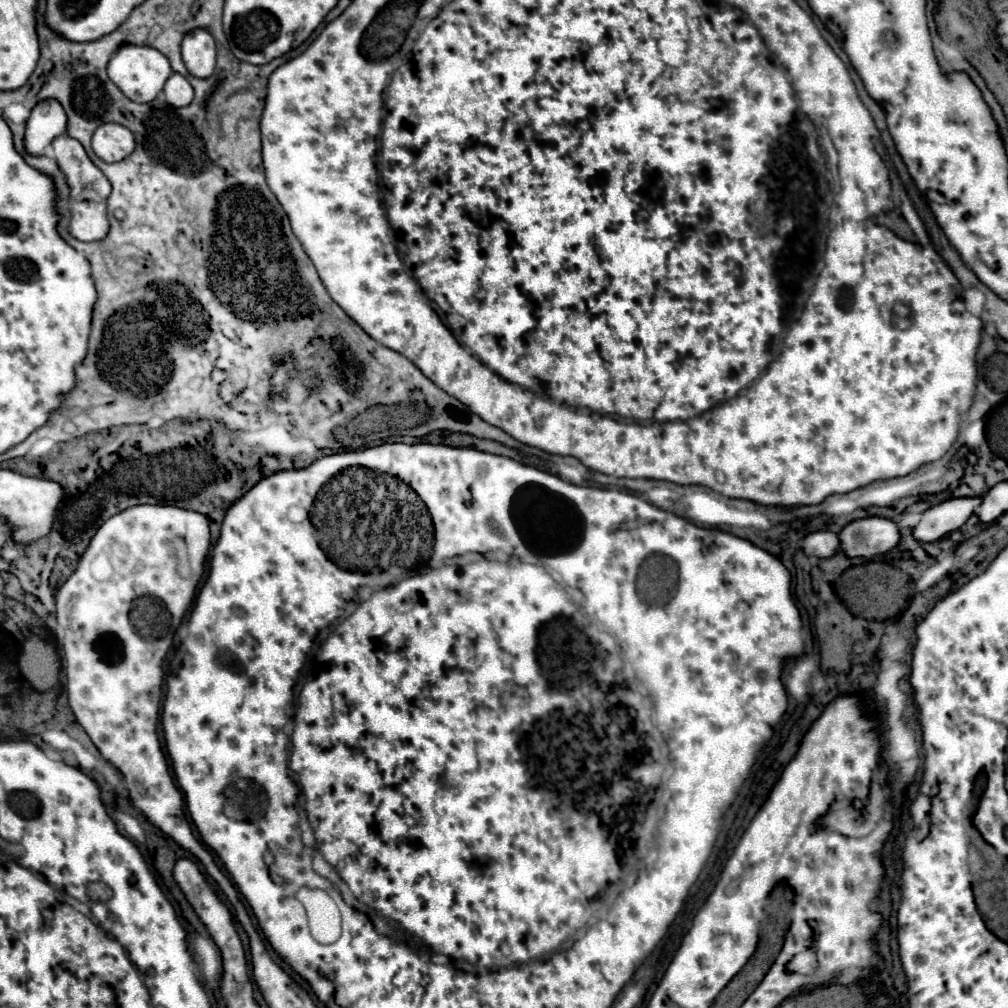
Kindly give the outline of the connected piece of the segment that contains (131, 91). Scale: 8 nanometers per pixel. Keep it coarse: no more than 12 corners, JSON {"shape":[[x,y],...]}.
{"shape":[[126,44],[110,80],[134,102],[152,102],[170,78],[168,58]]}

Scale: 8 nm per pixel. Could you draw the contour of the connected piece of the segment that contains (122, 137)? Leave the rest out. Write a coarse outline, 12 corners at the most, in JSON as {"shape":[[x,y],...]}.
{"shape":[[102,124],[92,150],[104,162],[134,152],[134,136],[120,124]]}

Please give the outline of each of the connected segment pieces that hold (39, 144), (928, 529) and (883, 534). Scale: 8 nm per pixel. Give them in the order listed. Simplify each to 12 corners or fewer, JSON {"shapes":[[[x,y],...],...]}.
{"shapes":[[[56,100],[38,102],[26,122],[24,146],[42,156],[66,134]],[[952,498],[928,508],[912,528],[918,542],[958,530],[982,498]],[[862,518],[840,530],[846,556],[872,558],[894,548],[898,526]]]}

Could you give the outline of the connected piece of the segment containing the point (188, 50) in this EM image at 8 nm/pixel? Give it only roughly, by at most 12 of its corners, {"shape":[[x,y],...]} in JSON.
{"shape":[[208,30],[182,40],[188,72],[208,78],[216,66],[216,44]]}

